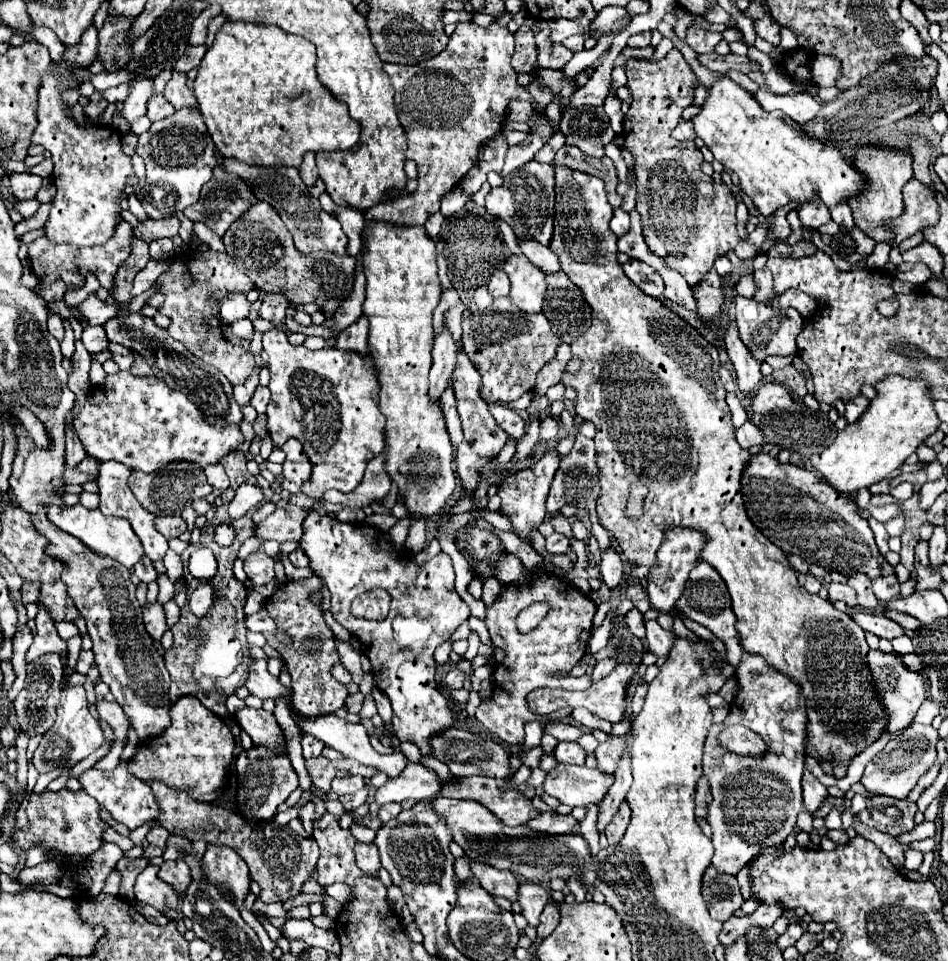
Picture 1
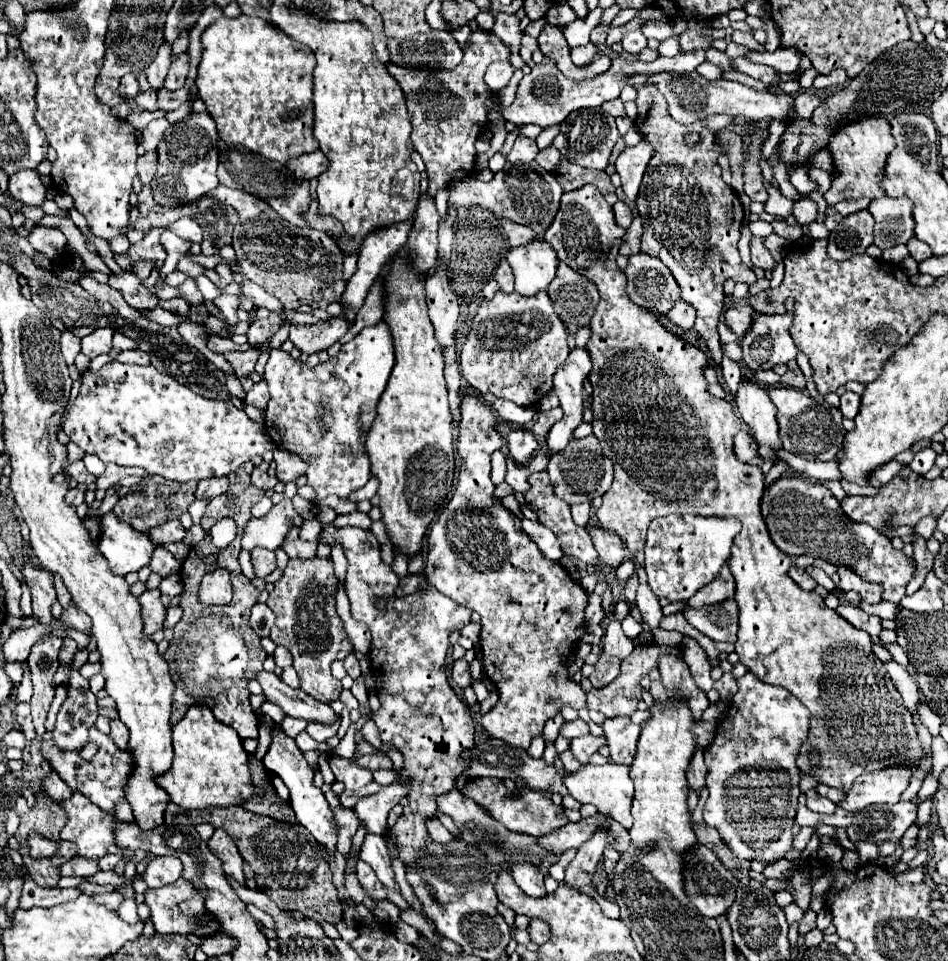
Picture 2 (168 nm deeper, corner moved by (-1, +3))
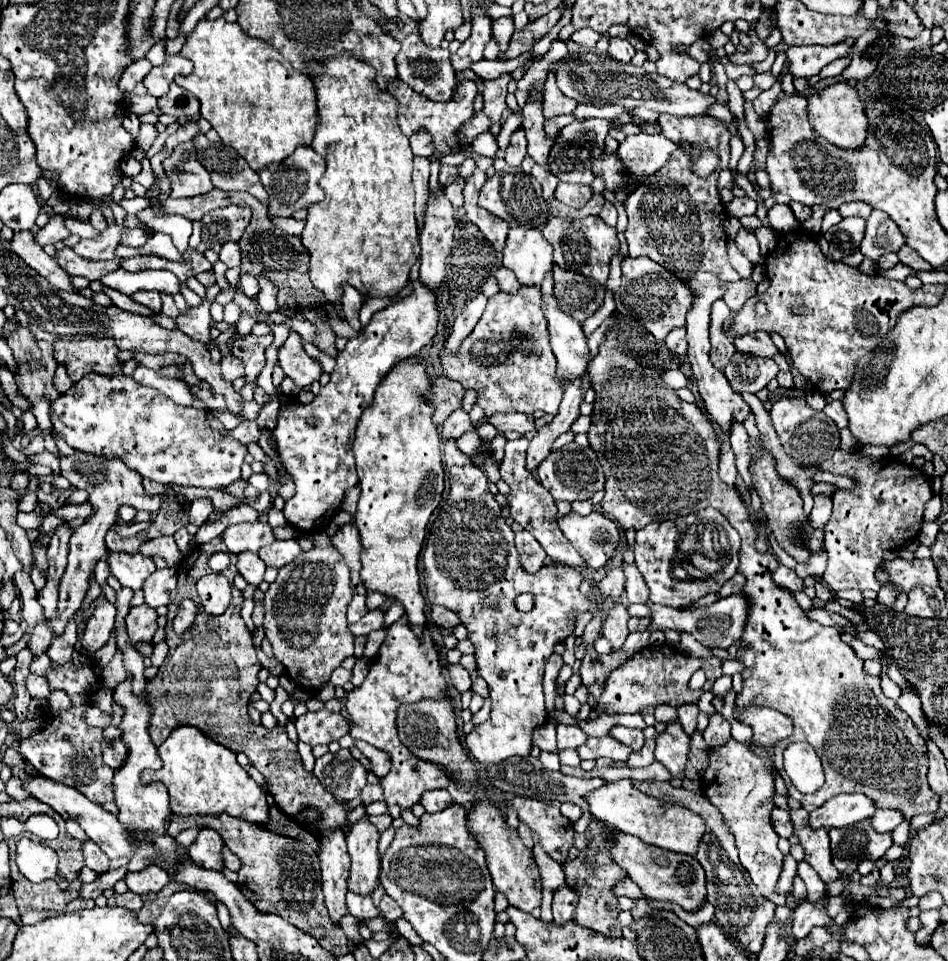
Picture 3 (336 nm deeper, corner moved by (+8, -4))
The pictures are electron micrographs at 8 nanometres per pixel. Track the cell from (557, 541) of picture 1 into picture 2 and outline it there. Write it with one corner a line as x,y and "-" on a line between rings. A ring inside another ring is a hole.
528,518
522,520
522,528
524,532
530,536
530,540
536,542
536,546
540,548
540,552
548,558
548,560
560,560
562,558
562,550
560,550
560,542
558,538
554,536
552,530
548,530
546,526
538,524
538,522
532,522

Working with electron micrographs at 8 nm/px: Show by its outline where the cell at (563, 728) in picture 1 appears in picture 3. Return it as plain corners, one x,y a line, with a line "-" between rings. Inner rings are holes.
557,725
557,747
559,749
577,749
577,745
583,745
587,735
581,731
581,727
569,727
569,725

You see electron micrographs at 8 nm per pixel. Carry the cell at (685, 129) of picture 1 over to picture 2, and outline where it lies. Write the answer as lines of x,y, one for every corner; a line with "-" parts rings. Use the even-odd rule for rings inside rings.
696,70
694,72
660,72
646,80
646,84
658,86
662,96
666,98
670,106
670,114
676,122
682,124
694,124
698,120
704,120
712,114
728,114
736,118
736,122
756,122
762,118
776,118
786,120
786,112
790,110
792,96
788,94
770,94
768,90
756,92
740,82
728,82
728,80
704,80

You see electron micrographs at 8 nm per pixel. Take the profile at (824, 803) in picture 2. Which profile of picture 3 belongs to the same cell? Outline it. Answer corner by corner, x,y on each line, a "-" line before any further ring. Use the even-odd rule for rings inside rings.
797,809
791,811
791,819
795,825
795,835
801,839
799,843
805,849
805,861
819,873
825,881
837,881
839,871
835,869
831,861
831,849
829,849
829,835
823,827
813,829
807,821
807,811

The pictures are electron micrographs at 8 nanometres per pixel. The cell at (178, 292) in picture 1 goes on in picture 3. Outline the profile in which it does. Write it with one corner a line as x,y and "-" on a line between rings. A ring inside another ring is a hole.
233,353
221,357
219,367
221,367
221,375
223,375
225,381
235,381
237,377
243,377
245,375
243,373
245,371
245,365

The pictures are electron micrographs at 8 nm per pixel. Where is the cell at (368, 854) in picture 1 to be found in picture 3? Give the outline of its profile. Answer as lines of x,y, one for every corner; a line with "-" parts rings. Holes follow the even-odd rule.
349,891
347,893
347,907
349,907
349,913
357,919
371,919
371,917
379,915
379,911
373,905
369,895
357,895
357,893

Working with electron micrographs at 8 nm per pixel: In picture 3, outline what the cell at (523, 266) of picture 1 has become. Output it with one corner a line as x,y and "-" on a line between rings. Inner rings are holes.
513,227
503,251
503,265
517,275
521,285
539,287
553,267
553,247
539,229

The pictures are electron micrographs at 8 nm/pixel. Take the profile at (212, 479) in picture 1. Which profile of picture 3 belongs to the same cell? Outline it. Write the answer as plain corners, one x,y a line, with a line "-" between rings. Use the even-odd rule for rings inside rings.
209,497
193,499
193,501
191,501
189,521
191,521
193,525
201,527
201,525
207,521
207,517
209,517
209,513
211,513
211,511
213,511
213,503
211,503
211,499
209,499

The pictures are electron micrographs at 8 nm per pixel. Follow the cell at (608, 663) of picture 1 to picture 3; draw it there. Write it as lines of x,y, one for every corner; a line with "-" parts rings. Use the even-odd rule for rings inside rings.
623,603
615,605
615,607
605,615
605,621
603,621
603,637
605,637
607,641
611,641
613,651
621,649
623,641
625,641
627,635
629,635
627,621
629,621
629,613
627,613
627,607
625,607

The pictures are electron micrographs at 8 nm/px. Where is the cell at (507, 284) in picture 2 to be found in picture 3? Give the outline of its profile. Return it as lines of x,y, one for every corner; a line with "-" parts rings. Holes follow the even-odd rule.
499,267
499,269
495,271
495,279
497,279
497,283
499,283
499,291
509,293
509,295
517,293
519,287
521,287
519,281
517,281
517,277
513,277
513,273
509,273
509,269
505,269
505,267

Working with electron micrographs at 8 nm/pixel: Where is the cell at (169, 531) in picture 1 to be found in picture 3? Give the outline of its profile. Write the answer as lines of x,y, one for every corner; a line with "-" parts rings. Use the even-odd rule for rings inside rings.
157,537
157,539
149,539
139,547
141,553
153,557
153,555
161,555
169,567
175,567
181,561
181,551
175,543
173,537

